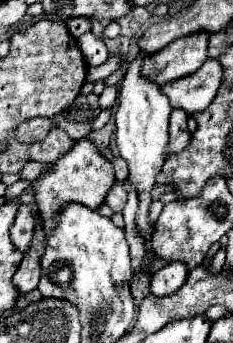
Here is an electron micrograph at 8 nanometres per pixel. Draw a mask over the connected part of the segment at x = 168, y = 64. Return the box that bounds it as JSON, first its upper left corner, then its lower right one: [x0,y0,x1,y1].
[142,34,210,84]

